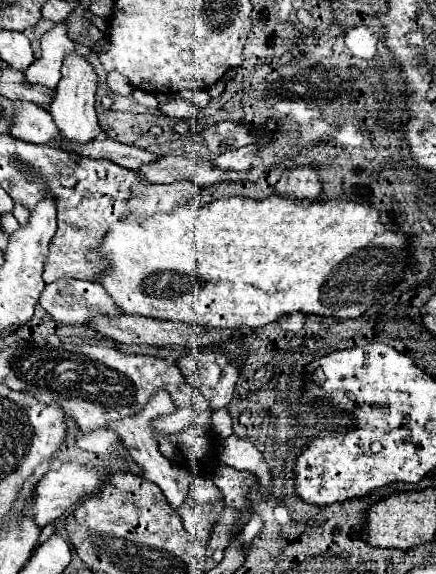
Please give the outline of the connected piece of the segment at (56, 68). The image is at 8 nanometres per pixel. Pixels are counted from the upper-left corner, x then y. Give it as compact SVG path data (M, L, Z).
M58 23L54 29L42 35L42 55L38 61L34 61L26 71L26 79L31 84L48 87L50 91L56 89L56 83L62 77L62 63L70 53L86 57L90 53L84 45L74 43L66 35L64 23Z

